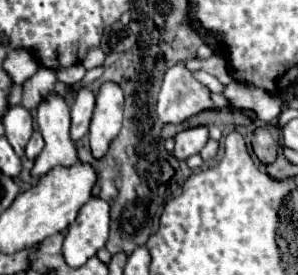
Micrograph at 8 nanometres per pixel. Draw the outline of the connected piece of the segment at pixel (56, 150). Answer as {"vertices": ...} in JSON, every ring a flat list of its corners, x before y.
{"vertices":[[53,93,37,107,37,123,45,139,45,147,31,169,33,177,41,179,55,167,73,167,75,163,79,163,75,143,69,135,69,107,61,95]]}

